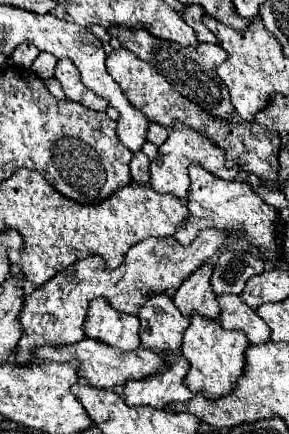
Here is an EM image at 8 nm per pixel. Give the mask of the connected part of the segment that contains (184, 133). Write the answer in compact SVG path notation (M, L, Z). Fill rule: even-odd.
M174 122L166 142L158 148L158 156L150 162L150 184L160 194L162 192L172 192L179 199L187 199L190 188L188 167L192 162L200 162L200 166L204 170L208 170L210 174L214 174L218 178L226 178L226 180L234 180L238 170L240 170L238 164L234 164L230 168L226 166L224 150L220 150L216 144L212 144L212 140L208 140L208 136L204 136L202 132L190 128L182 122Z

